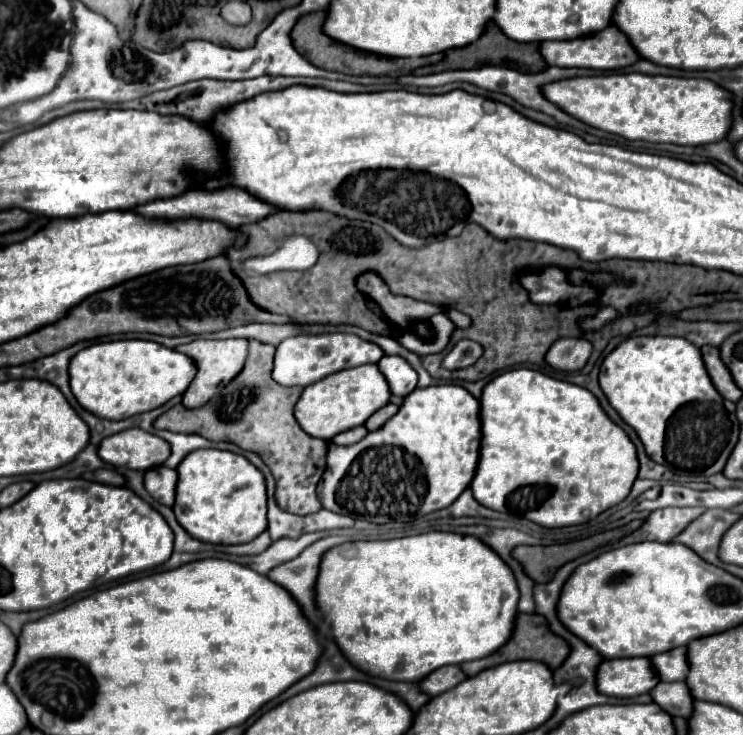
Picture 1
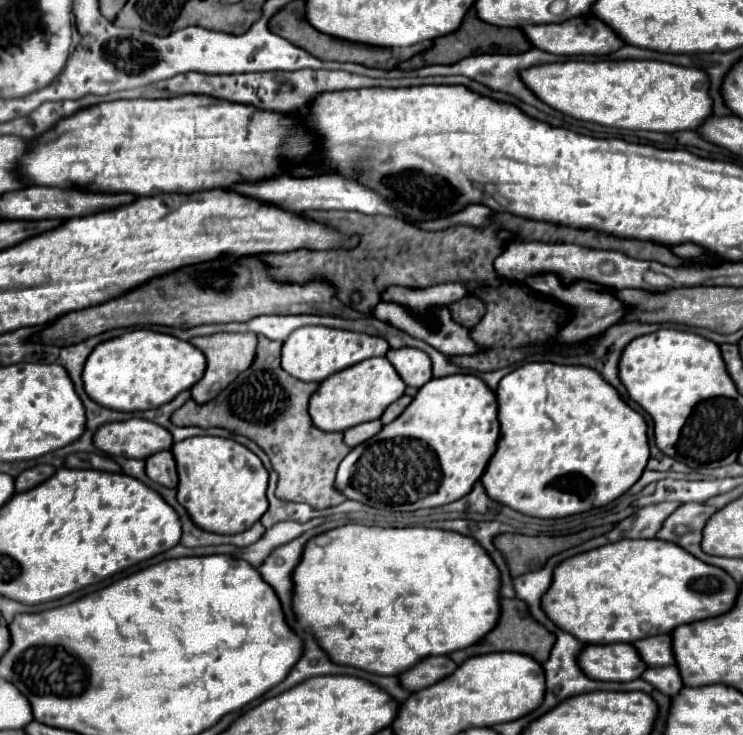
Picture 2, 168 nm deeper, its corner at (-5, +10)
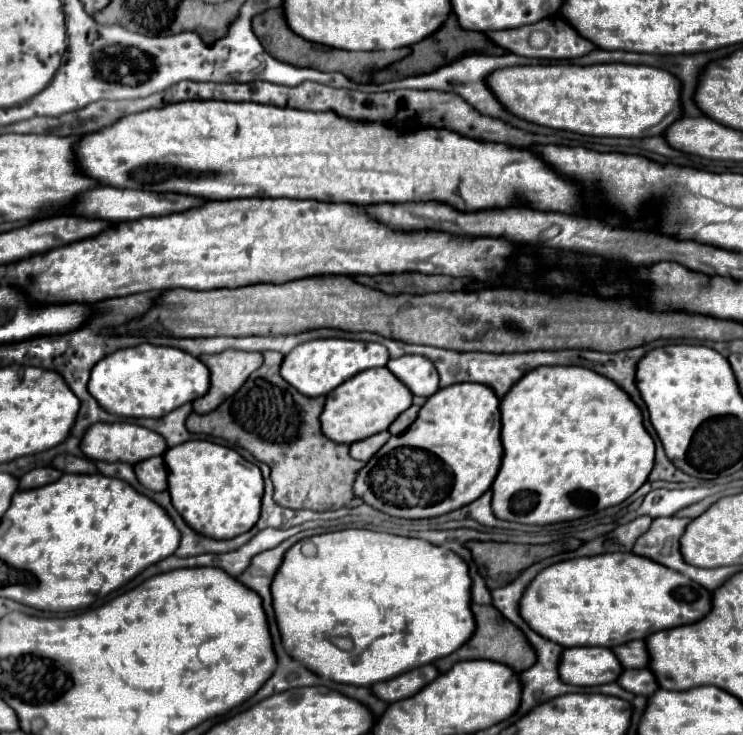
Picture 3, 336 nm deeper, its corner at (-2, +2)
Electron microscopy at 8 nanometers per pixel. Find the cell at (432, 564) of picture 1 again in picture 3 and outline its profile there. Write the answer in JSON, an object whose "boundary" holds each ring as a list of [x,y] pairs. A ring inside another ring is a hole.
{"boundary":[[[357,528],[299,540],[287,550],[271,582],[273,610],[283,648],[309,672],[353,686],[371,686],[389,680],[455,652],[475,630],[469,590],[467,564],[451,550],[419,538]],[[307,548],[313,548],[313,552],[307,554]],[[331,638],[349,638],[353,640],[353,648],[339,650]]]}

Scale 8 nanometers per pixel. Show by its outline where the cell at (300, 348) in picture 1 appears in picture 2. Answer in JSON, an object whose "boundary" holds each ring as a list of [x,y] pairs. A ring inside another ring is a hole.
{"boundary":[[[302,326],[294,330],[282,346],[282,368],[302,382],[322,382],[338,370],[344,370],[372,356],[384,356],[388,350],[388,342],[380,336],[326,326]]]}

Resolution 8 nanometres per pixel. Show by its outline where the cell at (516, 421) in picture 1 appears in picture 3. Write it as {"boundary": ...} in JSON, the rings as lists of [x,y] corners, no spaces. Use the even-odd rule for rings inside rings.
{"boundary":[[[539,366],[501,400],[503,462],[491,486],[493,512],[501,520],[521,524],[553,524],[589,516],[617,506],[637,492],[655,462],[655,442],[643,426],[639,406],[625,390],[583,366]]]}

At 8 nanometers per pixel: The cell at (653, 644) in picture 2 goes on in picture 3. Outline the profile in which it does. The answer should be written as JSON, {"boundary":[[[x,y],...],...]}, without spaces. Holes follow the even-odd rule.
{"boundary":[[[631,640],[631,644],[615,646],[613,654],[619,658],[623,668],[647,668],[649,664],[649,654],[643,640]]]}

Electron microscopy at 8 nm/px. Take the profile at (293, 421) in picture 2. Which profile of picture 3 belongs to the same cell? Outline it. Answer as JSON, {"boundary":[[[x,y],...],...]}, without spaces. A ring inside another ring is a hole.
{"boundary":[[[265,352],[263,358],[263,366],[255,370],[241,390],[227,398],[215,412],[191,412],[187,418],[187,430],[239,442],[239,446],[249,450],[257,460],[269,464],[271,482],[275,486],[273,500],[279,506],[293,510],[311,508],[323,512],[363,504],[363,500],[353,494],[353,482],[365,464],[359,464],[349,456],[347,444],[337,444],[321,432],[319,414],[323,412],[325,398],[307,398],[279,376],[283,354]]]}

